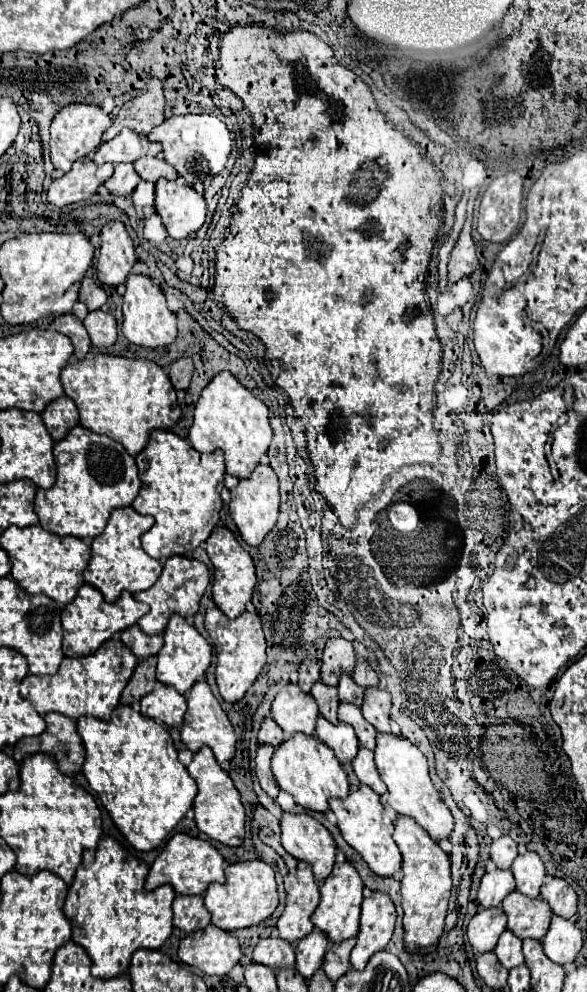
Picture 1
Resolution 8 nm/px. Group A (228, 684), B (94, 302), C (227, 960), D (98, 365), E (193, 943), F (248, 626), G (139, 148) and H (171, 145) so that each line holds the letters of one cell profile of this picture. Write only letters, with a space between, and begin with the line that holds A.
A F
B
C E
D
G
H

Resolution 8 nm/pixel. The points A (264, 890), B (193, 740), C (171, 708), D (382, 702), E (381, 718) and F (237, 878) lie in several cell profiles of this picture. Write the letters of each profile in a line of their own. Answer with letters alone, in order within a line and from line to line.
A F
B
C
D E

